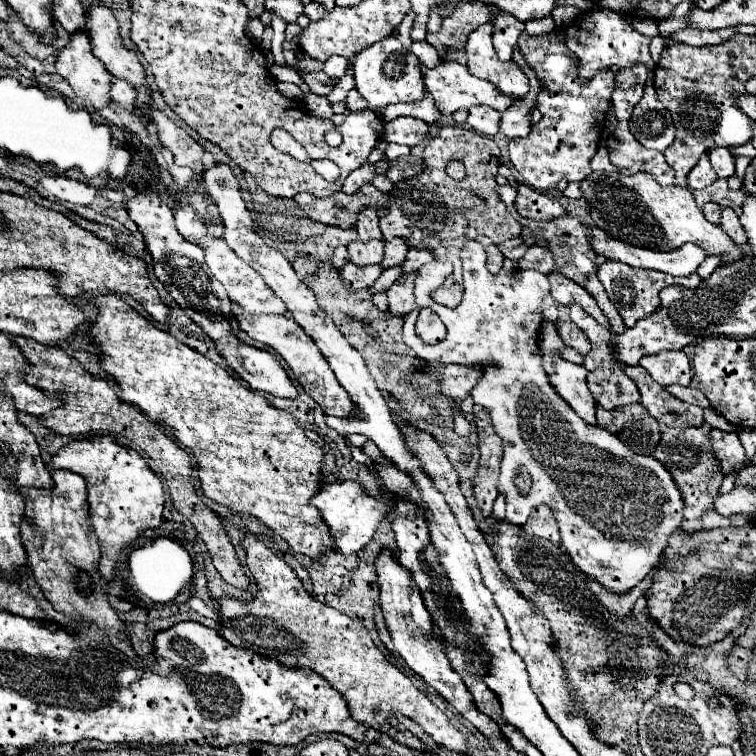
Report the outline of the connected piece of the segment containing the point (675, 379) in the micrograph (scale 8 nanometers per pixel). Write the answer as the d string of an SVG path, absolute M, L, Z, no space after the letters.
M661 351L641 359L639 365L661 385L687 385L691 381L691 363L683 351Z

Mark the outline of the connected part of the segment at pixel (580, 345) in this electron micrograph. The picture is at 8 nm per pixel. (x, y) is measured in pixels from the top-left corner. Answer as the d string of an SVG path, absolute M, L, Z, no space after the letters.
M573 321L559 323L559 335L561 335L561 339L563 339L569 347L577 349L577 351L583 353L583 355L589 353L589 349L591 349L589 339L585 337L585 333L581 333L581 329L577 329L577 325L573 325Z

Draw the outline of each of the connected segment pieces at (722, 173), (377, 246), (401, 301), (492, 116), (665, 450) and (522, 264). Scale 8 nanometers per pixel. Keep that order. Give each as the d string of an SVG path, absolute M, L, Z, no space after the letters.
M727 147L709 149L709 161L719 177L731 177L735 175L735 157L729 153Z
M375 239L375 241L351 241L347 245L351 263L355 265L373 265L381 261L381 253L385 249L385 239Z
M401 275L389 289L387 289L387 297L389 297L389 311L395 315L407 315L409 311L415 309L415 297L413 294L413 279L407 279L407 275Z
M473 107L469 109L469 117L467 117L467 125L483 135L495 135L499 133L499 119L501 113L497 109L489 109L489 107Z
M703 423L701 427L691 427L685 431L679 429L665 429L661 435L661 441L655 449L655 457L667 467L667 471L677 481L683 499L685 499L685 517L681 531L683 533L695 533L701 529L715 529L719 527L742 527L747 524L747 519L733 519L733 517L722 517L714 511L713 499L719 493L719 487L724 480L720 463L709 449L709 425Z
M531 245L527 249L527 253L517 261L517 265L519 265L519 269L535 269L545 275L555 271L553 253L549 253L549 249L543 249L541 245Z

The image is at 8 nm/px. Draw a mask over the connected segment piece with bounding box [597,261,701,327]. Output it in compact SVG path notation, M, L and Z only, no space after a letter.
M605 261L599 269L597 269L597 277L603 283L609 299L613 301L613 305L619 309L619 315L623 317L627 327L633 327L639 319L649 317L657 311L659 307L659 291L667 285L683 285L683 287L697 287L701 283L699 275L687 275L687 277L673 277L661 271L651 271L651 269L633 269L629 265L621 265L617 261Z

